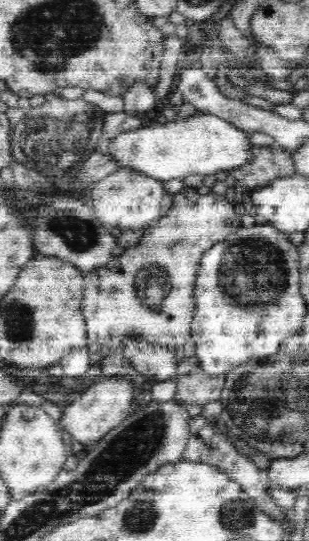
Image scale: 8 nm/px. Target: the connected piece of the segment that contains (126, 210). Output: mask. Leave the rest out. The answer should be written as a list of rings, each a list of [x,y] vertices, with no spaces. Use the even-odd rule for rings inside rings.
[[[123,168],[95,184],[97,189],[88,203],[97,211],[97,217],[110,227],[118,226],[122,230],[144,228],[160,217],[161,203],[166,194],[161,180]]]

